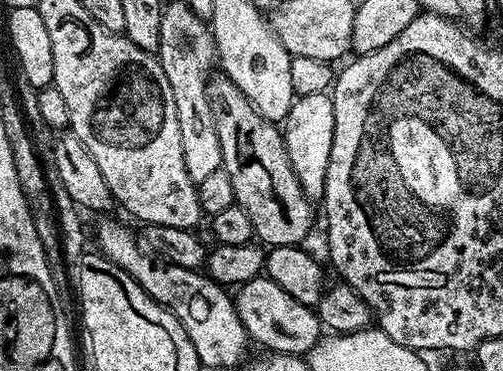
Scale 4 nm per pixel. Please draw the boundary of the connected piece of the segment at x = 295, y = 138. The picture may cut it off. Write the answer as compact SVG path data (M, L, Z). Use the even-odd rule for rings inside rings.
M321 92L297 97L284 124L287 126L284 128L284 139L288 158L304 194L311 198L322 197L328 174L328 154L332 154L332 130L336 126L333 95Z

